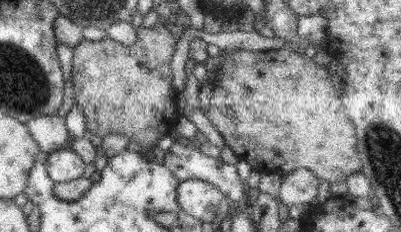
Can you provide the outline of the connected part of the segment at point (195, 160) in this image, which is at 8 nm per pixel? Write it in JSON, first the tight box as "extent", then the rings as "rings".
{"extent":[163,143,248,203],"rings":[[[173,143],[165,151],[163,164],[180,182],[201,179],[215,185],[232,203],[248,199],[247,186],[240,180],[235,165],[224,162],[221,157],[205,155],[191,143]]]}

